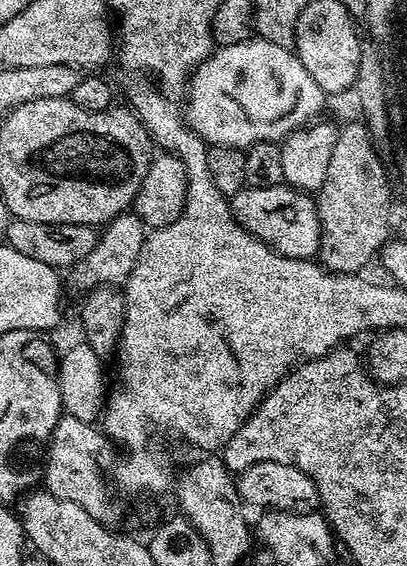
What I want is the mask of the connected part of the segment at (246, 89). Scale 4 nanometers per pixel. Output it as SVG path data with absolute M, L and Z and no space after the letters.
M252 36L248 42L218 47L191 71L185 87L185 117L192 132L208 146L224 146L246 150L258 142L282 143L294 130L308 125L320 117L325 95L323 90L305 72L305 64L295 55L294 49L273 44L269 40Z

